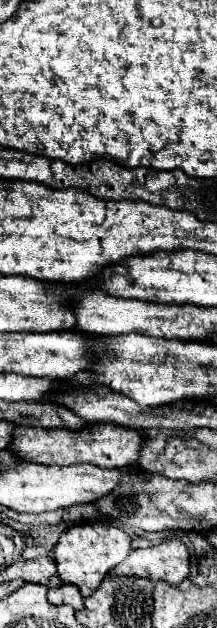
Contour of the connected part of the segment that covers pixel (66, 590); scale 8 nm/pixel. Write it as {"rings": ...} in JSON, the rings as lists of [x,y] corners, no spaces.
{"rings":[[[61,585],[59,589],[53,589],[47,593],[47,599],[53,605],[71,605],[73,609],[83,607],[83,597],[75,585]]]}

